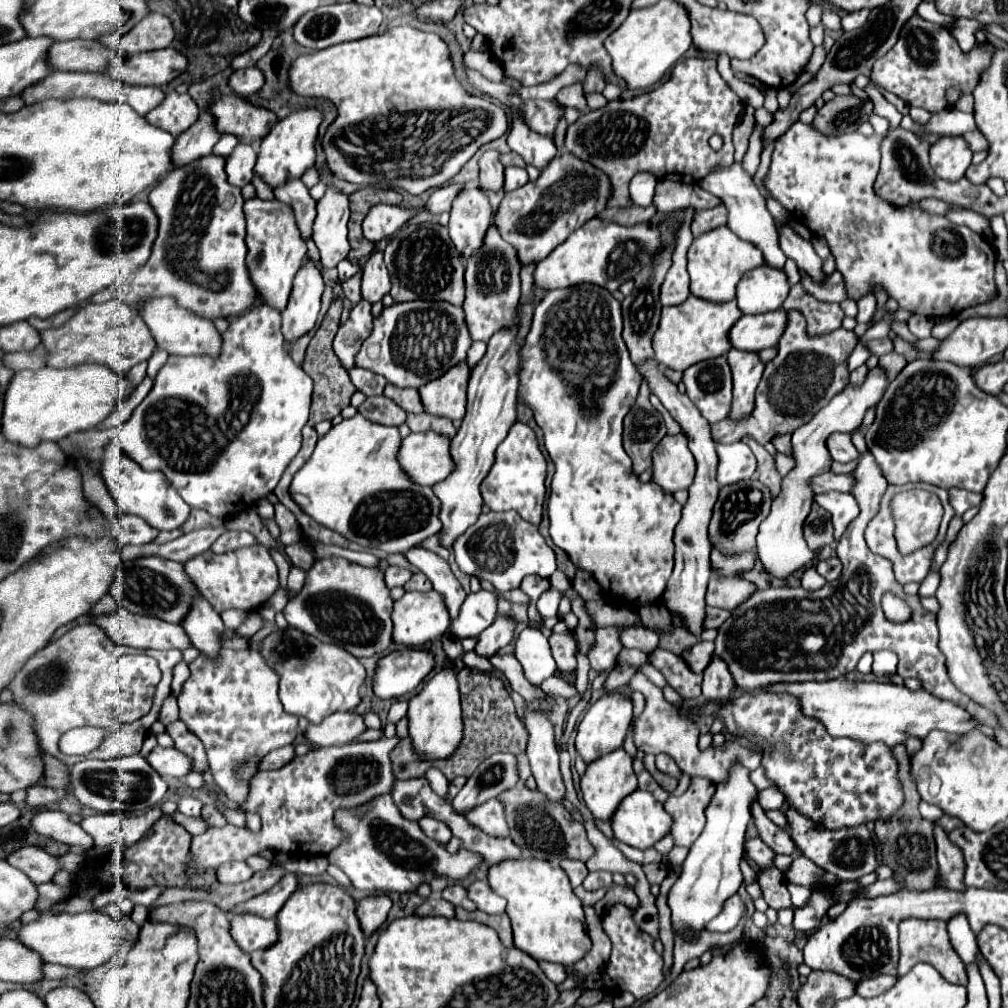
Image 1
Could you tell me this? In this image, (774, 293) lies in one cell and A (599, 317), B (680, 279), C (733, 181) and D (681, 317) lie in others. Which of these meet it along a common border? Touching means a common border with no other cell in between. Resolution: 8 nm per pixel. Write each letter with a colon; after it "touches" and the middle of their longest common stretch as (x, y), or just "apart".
A: apart
B: apart
C: touches (772, 266)
D: touches (738, 306)

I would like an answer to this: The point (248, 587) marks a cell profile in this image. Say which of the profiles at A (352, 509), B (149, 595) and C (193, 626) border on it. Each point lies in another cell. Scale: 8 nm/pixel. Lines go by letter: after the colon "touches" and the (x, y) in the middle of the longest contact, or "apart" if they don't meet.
A: apart
B: touches (189, 577)
C: touches (207, 601)

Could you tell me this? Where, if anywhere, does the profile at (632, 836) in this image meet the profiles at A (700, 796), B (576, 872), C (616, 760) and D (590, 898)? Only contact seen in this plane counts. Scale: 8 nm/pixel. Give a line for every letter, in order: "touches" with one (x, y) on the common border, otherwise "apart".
A: touches (668, 815)
B: apart
C: touches (620, 804)
D: apart

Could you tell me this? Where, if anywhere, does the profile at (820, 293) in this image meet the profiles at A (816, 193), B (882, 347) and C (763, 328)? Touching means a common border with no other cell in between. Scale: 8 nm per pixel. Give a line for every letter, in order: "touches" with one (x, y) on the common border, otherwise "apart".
A: touches (843, 281)
B: apart
C: apart

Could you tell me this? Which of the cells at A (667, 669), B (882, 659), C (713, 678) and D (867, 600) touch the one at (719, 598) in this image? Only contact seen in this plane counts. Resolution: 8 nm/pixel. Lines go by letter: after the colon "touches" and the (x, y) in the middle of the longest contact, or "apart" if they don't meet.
A: apart
B: apart
C: apart
D: touches (743, 600)

